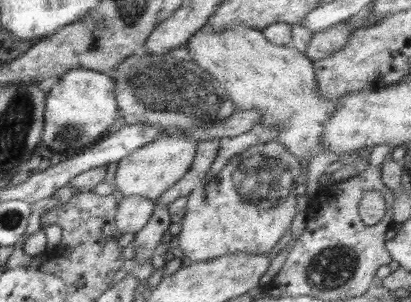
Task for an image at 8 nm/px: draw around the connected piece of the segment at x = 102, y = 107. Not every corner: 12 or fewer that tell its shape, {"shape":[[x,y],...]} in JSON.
{"shape":[[72,69],[47,93],[41,139],[88,149],[118,111],[112,77]]}

